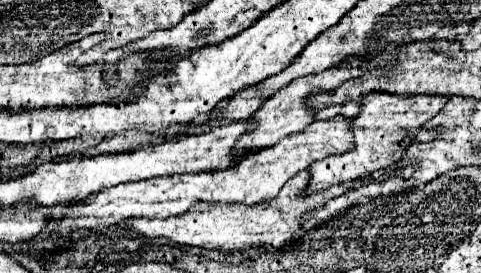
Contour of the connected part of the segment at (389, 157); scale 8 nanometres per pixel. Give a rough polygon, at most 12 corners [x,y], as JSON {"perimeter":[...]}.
{"perimeter":[[368,93],[352,119],[356,149],[316,161],[308,193],[398,163],[442,95]]}

